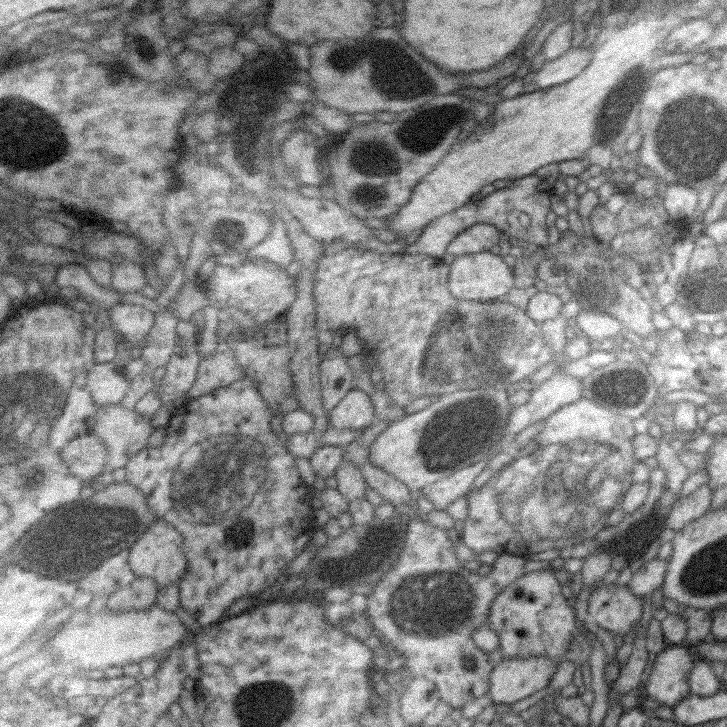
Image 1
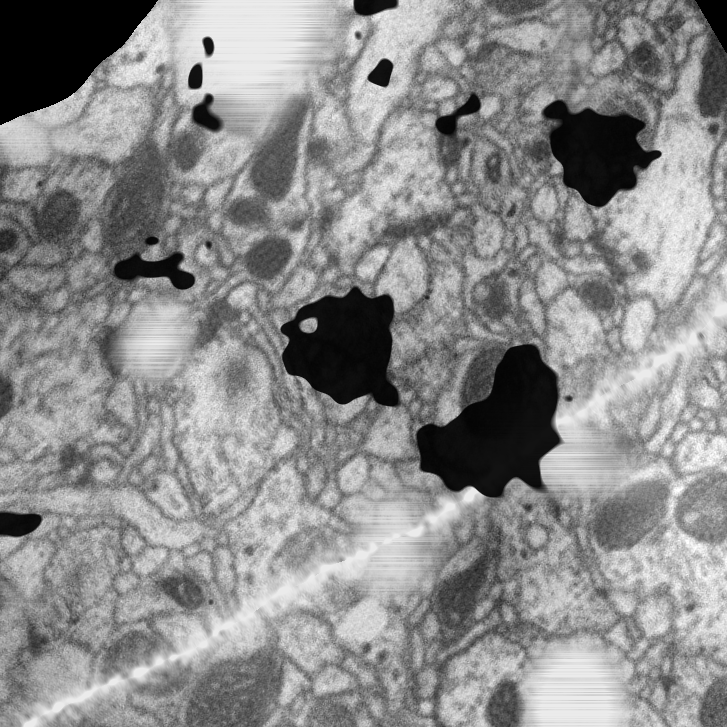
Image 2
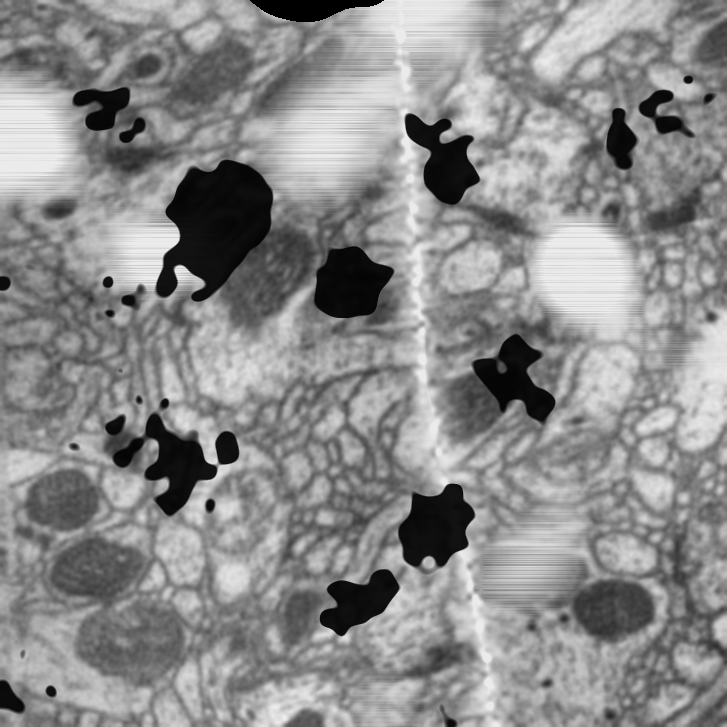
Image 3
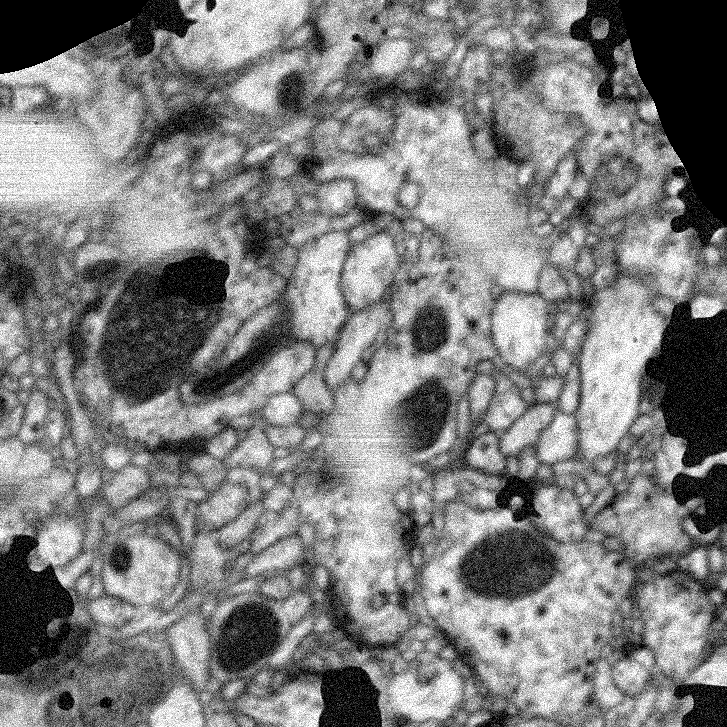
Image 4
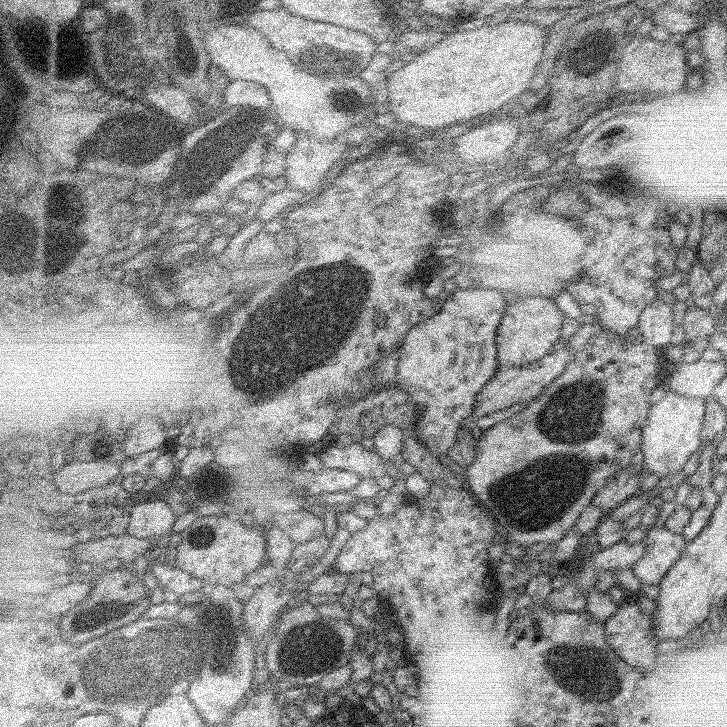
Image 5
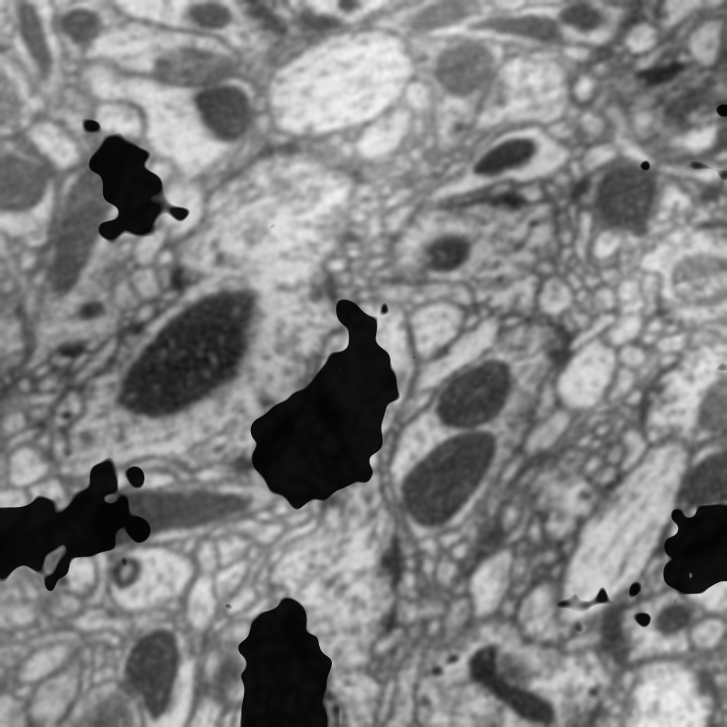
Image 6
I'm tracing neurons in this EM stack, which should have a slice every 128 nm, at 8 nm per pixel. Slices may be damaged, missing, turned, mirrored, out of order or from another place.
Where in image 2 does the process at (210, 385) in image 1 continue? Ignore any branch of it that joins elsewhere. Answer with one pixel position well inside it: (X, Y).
(231, 432)

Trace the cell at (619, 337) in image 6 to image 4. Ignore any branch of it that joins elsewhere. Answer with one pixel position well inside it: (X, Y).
(520, 274)

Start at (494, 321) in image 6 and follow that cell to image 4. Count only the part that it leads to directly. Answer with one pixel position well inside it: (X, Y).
(361, 330)

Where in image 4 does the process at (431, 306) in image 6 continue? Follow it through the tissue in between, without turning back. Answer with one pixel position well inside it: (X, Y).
(369, 270)

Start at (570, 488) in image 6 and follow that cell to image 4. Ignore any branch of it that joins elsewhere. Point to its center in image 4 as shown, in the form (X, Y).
(558, 443)

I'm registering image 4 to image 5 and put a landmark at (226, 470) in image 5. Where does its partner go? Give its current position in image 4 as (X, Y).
(124, 479)

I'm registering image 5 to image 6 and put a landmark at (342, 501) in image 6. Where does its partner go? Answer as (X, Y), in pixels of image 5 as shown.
(412, 493)

